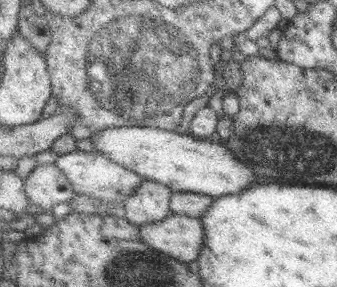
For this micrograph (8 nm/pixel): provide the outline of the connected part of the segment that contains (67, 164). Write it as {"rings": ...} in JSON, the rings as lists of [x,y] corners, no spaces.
{"rings":[[[74,150],[67,154],[60,154],[55,163],[67,175],[77,194],[93,197],[103,202],[126,201],[127,197],[130,197],[144,181],[144,178],[138,173],[124,168],[124,166],[112,161],[110,157],[96,151]]]}

